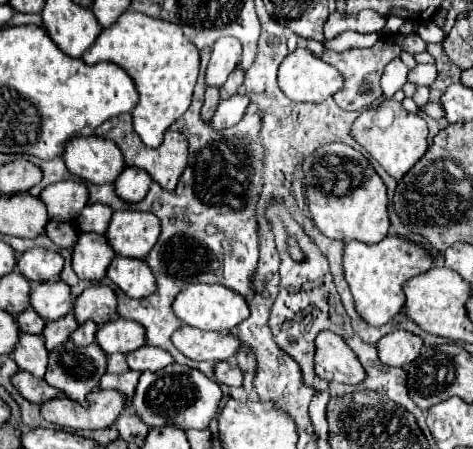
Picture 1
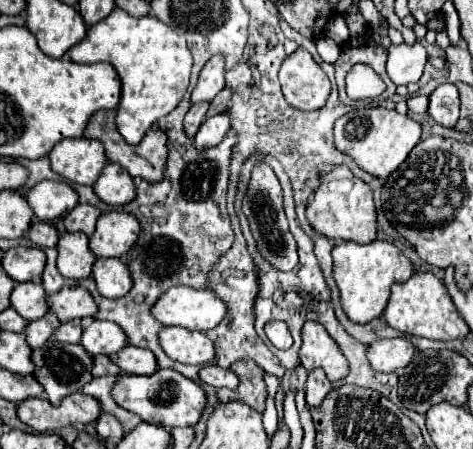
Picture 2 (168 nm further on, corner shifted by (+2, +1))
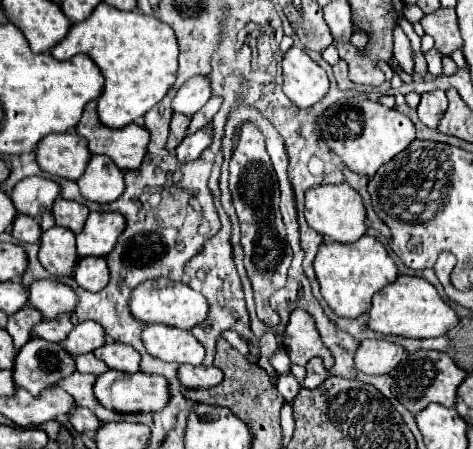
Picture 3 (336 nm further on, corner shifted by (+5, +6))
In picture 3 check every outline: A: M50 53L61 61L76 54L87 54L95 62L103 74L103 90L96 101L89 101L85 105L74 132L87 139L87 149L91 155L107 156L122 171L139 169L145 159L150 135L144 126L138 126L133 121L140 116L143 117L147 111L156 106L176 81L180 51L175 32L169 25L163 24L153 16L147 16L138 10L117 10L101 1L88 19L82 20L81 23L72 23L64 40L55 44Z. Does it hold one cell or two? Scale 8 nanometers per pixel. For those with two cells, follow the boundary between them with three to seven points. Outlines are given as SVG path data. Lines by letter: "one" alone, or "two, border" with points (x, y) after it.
A: two, border (96, 101), (96, 114), (103, 123), (110, 127), (122, 127), (127, 123), (132, 123)

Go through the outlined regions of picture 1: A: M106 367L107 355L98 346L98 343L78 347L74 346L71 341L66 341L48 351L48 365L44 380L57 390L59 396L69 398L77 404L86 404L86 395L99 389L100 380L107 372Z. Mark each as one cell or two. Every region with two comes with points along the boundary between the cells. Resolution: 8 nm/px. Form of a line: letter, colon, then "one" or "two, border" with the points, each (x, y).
A: one

